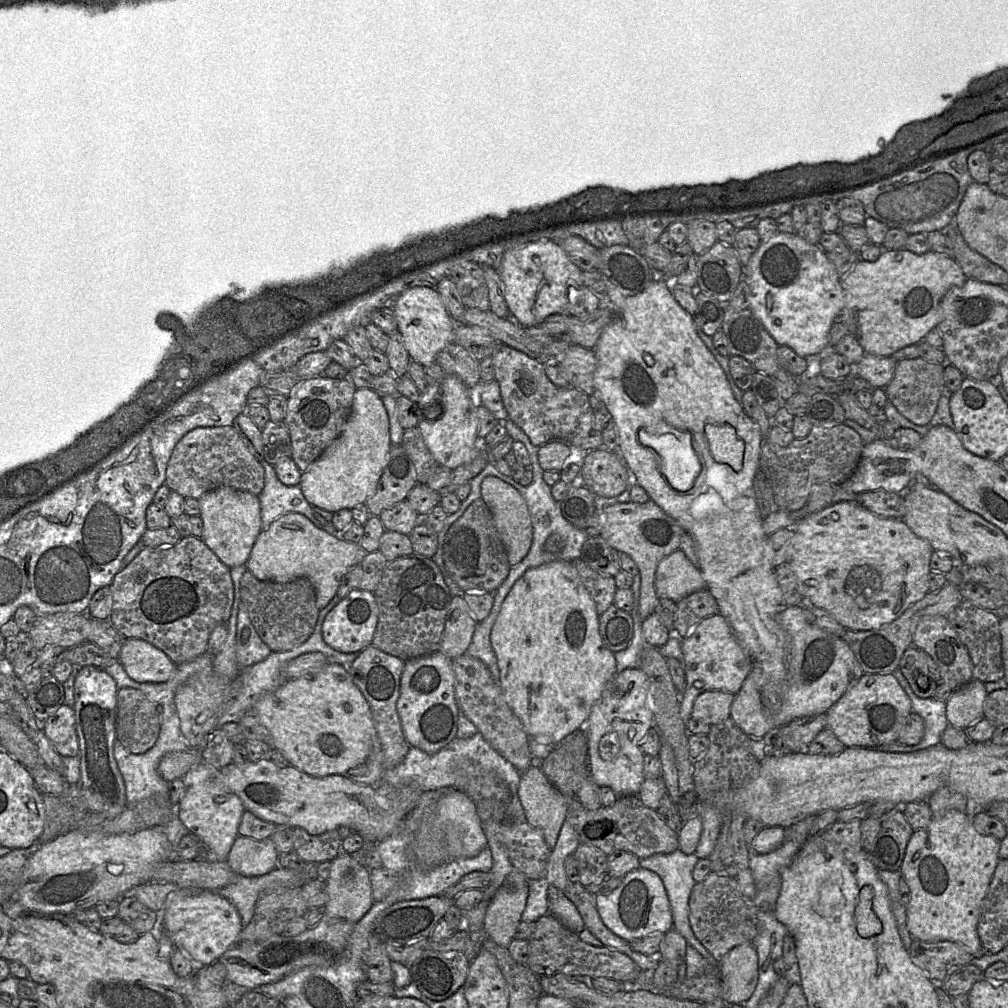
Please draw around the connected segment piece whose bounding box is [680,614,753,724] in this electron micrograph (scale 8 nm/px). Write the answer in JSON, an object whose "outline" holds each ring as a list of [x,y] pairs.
{"outline":[[[721,614],[703,619],[687,636],[681,639],[681,650],[686,684],[680,696],[680,716],[686,724],[691,718],[693,703],[698,695],[712,690],[736,695],[752,670],[753,662]]]}

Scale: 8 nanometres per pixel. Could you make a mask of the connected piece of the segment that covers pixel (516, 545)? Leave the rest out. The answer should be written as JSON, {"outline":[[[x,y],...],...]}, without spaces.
{"outline":[[[488,476],[481,484],[481,498],[489,507],[498,534],[505,547],[511,566],[517,565],[529,552],[533,540],[533,526],[524,498],[518,490],[501,479]]]}

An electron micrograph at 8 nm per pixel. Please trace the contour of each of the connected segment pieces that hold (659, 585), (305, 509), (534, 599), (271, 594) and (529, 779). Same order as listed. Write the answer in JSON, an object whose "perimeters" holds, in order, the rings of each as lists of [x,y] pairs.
{"perimeters":[[[[676,550],[659,563],[655,575],[655,590],[659,598],[668,598],[677,603],[703,589],[706,589],[706,583],[699,568],[691,563],[683,551]]],[[[257,457],[265,472],[265,484],[262,492],[257,496],[261,508],[261,529],[267,530],[271,523],[280,516],[294,512],[306,516],[318,528],[330,535],[342,538],[331,522],[314,516],[311,504],[305,499],[300,486],[286,486],[277,477],[274,466]]],[[[558,560],[527,570],[514,583],[506,596],[500,613],[492,627],[490,639],[497,658],[500,672],[499,684],[505,701],[520,719],[527,735],[541,744],[555,745],[575,730],[582,729],[588,719],[591,708],[600,698],[604,686],[616,675],[615,653],[609,650],[602,640],[599,633],[599,615],[596,612],[595,603],[582,583],[579,573],[572,562]]],[[[248,569],[240,581],[240,602],[245,604],[257,634],[273,652],[287,651],[304,643],[312,635],[320,611],[316,605],[315,588],[307,578],[300,577],[287,583],[261,581]]],[[[536,761],[521,772],[518,797],[528,823],[540,831],[548,847],[553,849],[566,817],[567,801],[566,797],[548,781]]]]}

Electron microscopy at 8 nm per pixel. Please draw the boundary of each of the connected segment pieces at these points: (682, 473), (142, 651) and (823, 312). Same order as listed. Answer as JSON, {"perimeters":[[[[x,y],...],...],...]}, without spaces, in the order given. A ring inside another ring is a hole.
{"perimeters":[[[[678,429],[661,434],[638,432],[640,442],[656,452],[660,470],[669,484],[679,492],[689,492],[701,473],[699,456],[692,446],[692,434]]],[[[127,639],[118,660],[128,676],[140,683],[163,683],[175,673],[177,665],[160,649],[141,639]]],[[[778,232],[769,240],[761,242],[743,267],[742,279],[747,284],[749,309],[779,346],[788,346],[806,359],[811,355],[819,355],[829,345],[829,332],[834,321],[841,315],[845,296],[841,277],[818,244],[810,244],[796,233]]]]}

